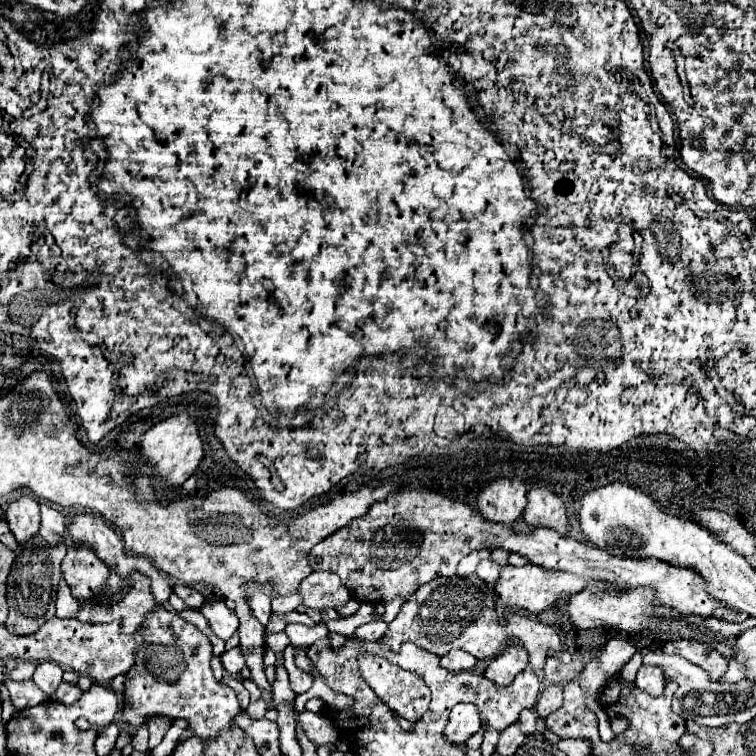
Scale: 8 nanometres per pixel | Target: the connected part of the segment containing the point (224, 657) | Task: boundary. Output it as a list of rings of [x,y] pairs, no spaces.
[[[231,648],[231,650],[227,650],[227,652],[221,654],[221,662],[223,662],[223,668],[231,676],[237,676],[241,672],[241,668],[245,666],[245,656],[241,656],[239,648]]]

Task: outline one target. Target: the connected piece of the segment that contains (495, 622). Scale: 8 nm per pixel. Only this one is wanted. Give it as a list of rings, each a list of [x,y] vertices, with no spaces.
[[[477,574],[465,578],[435,578],[433,582],[427,582],[425,586],[415,590],[403,602],[401,612],[389,624],[389,630],[385,632],[381,642],[389,648],[399,648],[407,640],[439,656],[447,654],[453,648],[461,648],[471,652],[479,660],[495,658],[513,642],[513,646],[525,646],[529,663],[535,670],[543,670],[549,648],[561,650],[561,642],[555,628],[537,620],[537,616],[529,618],[521,612],[515,612],[513,616],[501,618],[493,588],[483,582]]]

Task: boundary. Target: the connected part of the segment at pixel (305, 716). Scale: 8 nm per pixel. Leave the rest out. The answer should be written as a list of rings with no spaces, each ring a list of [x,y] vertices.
[[[301,712],[295,714],[295,718],[303,724],[307,738],[317,744],[337,744],[339,742],[339,728],[333,724],[333,720],[325,714],[313,714],[313,712]]]

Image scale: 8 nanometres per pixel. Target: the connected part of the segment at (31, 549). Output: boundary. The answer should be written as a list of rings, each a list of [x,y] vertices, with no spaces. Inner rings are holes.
[[[35,538],[27,542],[25,546],[19,546],[17,558],[11,566],[9,578],[7,578],[7,602],[9,602],[9,618],[5,622],[7,630],[13,634],[33,634],[37,632],[45,622],[55,618],[55,598],[59,590],[59,582],[63,578],[61,562],[67,554],[65,540],[59,544],[39,546],[35,544]]]

